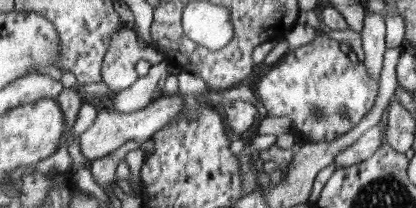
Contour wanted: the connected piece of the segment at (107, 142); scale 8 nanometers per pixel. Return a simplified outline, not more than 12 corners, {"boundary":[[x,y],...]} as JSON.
{"boundary":[[161,94],[134,113],[98,113],[80,134],[92,161],[124,143],[143,144],[186,101]]}

